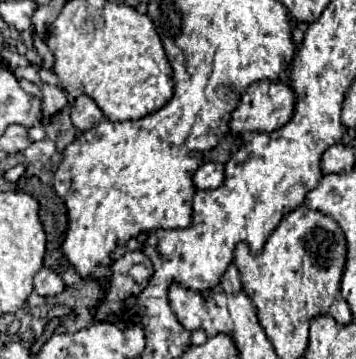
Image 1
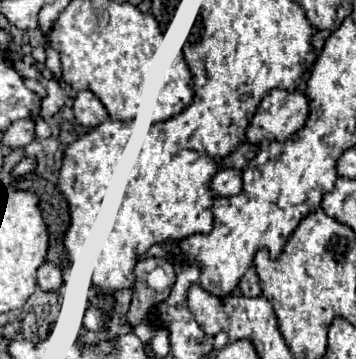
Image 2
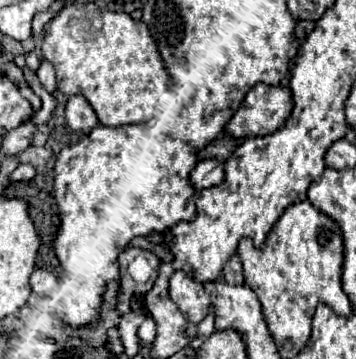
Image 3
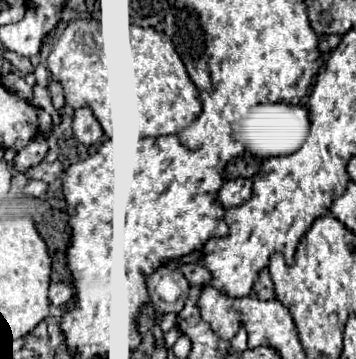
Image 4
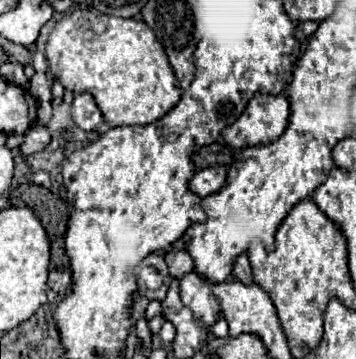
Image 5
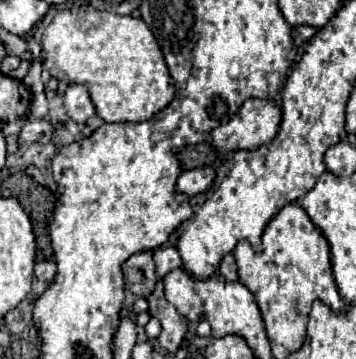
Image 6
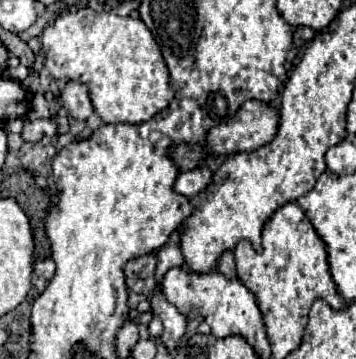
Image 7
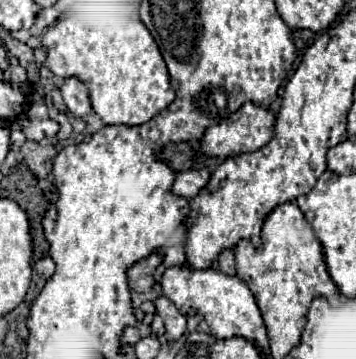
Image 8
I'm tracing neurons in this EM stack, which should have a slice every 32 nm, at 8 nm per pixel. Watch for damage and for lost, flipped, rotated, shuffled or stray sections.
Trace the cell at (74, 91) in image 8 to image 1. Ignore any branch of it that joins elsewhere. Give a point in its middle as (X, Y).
(86, 114)

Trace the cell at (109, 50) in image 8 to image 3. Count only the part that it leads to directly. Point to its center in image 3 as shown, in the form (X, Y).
(109, 58)

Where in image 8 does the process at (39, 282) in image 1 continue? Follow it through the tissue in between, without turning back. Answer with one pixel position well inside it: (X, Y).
(45, 267)

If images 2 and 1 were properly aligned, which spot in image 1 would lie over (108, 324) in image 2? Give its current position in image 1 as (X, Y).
(87, 318)

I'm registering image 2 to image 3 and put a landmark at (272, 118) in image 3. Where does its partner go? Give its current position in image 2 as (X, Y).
(286, 127)

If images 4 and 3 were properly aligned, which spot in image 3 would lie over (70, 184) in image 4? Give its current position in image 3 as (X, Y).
(59, 169)

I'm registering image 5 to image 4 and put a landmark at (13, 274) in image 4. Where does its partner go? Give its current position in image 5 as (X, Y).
(13, 263)

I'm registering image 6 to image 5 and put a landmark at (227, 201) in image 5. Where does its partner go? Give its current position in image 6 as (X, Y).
(216, 201)

